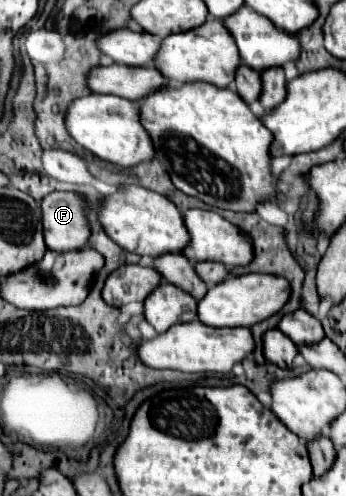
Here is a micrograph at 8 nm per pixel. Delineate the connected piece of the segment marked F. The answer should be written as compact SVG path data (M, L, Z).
M52 192L42 200L44 242L50 250L82 248L90 236L84 202L72 192Z

